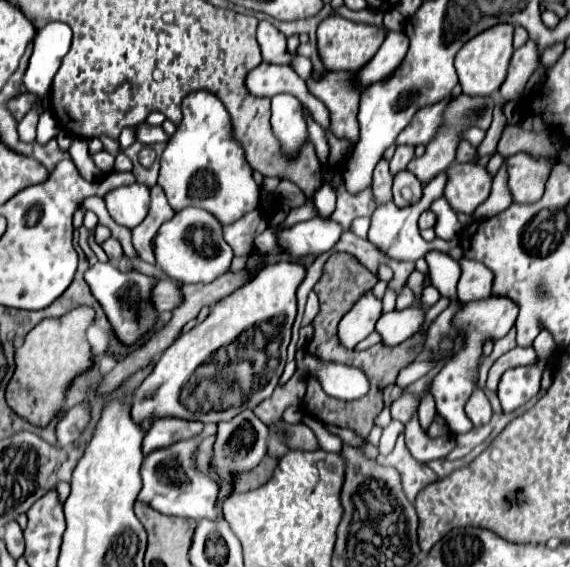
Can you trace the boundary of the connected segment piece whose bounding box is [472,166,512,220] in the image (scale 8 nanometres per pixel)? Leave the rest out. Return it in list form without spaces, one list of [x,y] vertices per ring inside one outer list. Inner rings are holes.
[[[502,166],[502,168],[498,170],[498,174],[494,176],[494,180],[492,180],[492,192],[490,192],[488,200],[482,202],[482,204],[474,210],[472,218],[474,218],[474,220],[484,220],[484,218],[496,216],[498,212],[506,210],[510,204],[512,204],[512,200],[510,200],[508,188],[506,188],[506,168]]]

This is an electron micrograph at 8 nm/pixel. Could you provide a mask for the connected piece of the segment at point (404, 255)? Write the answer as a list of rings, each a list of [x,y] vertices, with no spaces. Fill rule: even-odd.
[[[440,172],[440,176],[436,176],[434,180],[430,180],[424,188],[424,196],[418,204],[412,204],[408,208],[398,208],[394,202],[388,202],[388,204],[380,204],[376,206],[374,214],[372,214],[372,220],[370,220],[370,230],[368,230],[368,240],[382,252],[386,254],[388,258],[392,260],[400,260],[400,262],[416,262],[418,258],[422,258],[428,250],[442,250],[446,254],[450,254],[454,260],[460,260],[462,258],[462,252],[460,252],[460,242],[454,238],[450,240],[450,244],[428,244],[426,240],[422,240],[420,236],[420,228],[416,224],[416,220],[420,218],[420,214],[424,210],[430,208],[430,202],[440,198],[442,196],[442,190],[444,190],[444,184],[446,184],[446,174]]]

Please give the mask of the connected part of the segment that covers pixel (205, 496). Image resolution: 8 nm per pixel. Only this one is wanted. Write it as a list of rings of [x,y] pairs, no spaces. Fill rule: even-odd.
[[[208,424],[198,438],[184,440],[184,442],[172,444],[172,448],[162,448],[152,452],[142,464],[144,486],[138,494],[138,500],[150,504],[154,510],[168,516],[182,516],[182,518],[194,518],[194,520],[224,518],[222,506],[218,502],[218,486],[208,476],[196,472],[194,468],[194,450],[202,442],[202,438],[206,438],[208,434],[214,434],[214,424]]]

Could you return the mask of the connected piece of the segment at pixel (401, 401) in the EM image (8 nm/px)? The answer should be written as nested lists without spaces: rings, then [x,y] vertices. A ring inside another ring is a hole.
[[[411,393],[402,394],[398,400],[395,400],[390,406],[392,418],[406,424],[415,413],[416,395]]]

